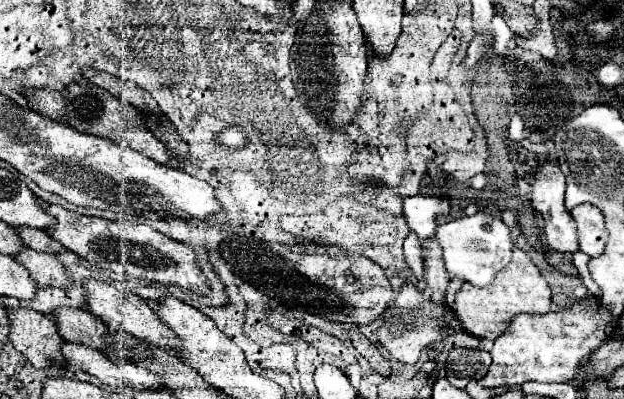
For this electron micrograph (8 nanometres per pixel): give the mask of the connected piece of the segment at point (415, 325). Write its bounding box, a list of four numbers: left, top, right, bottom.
[377,285,445,363]

